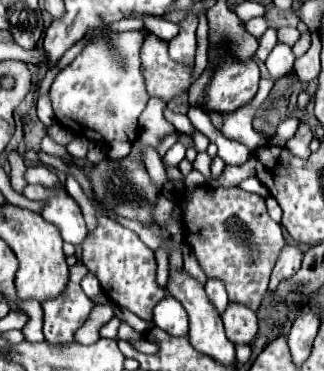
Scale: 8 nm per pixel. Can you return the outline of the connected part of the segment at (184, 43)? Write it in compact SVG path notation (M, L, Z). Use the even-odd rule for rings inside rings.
M188 16L186 20L180 22L180 34L168 42L168 54L172 60L182 62L184 66L194 64L194 54L196 54L196 26L198 18Z

